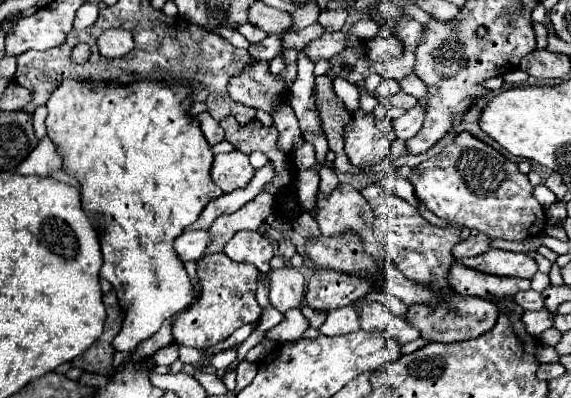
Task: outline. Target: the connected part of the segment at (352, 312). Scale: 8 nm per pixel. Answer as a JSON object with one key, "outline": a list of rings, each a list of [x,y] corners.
{"outline":[[[342,307],[340,311],[330,311],[326,321],[320,325],[320,333],[326,337],[338,337],[338,335],[348,335],[360,329],[358,321],[358,309],[356,307]]]}

